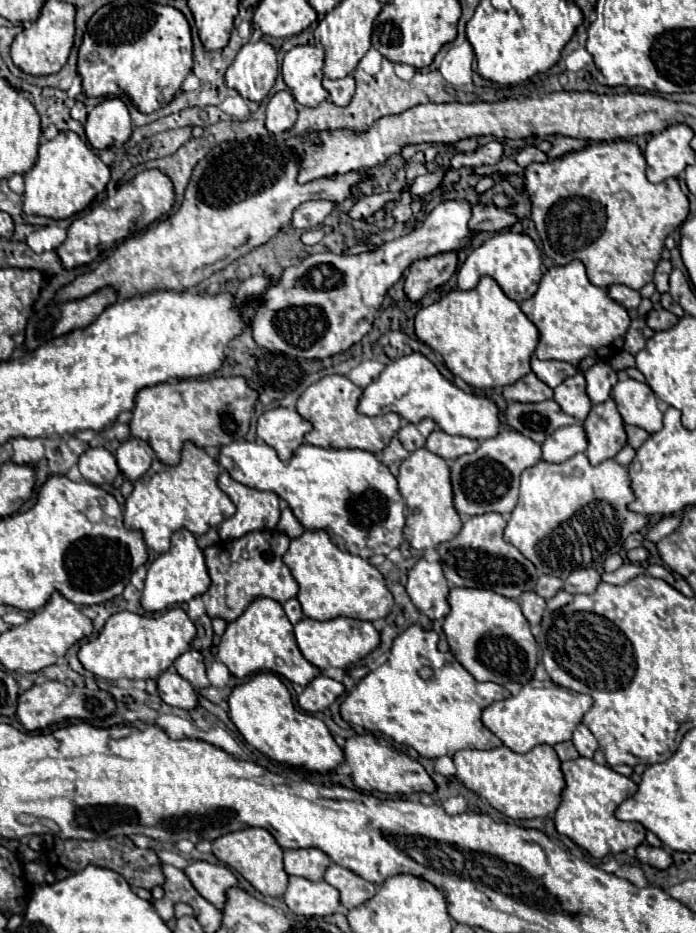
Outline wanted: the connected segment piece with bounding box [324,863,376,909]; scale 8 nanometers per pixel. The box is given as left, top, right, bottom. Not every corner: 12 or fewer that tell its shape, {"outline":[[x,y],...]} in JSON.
{"outline":[[332,863],[324,881],[340,891],[346,909],[374,897],[374,883]]}

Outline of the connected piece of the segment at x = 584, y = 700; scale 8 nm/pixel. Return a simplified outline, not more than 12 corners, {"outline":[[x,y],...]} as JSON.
{"outline":[[530,681],[482,723],[514,753],[572,739],[592,697]]}

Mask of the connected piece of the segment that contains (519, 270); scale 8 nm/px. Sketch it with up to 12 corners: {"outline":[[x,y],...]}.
{"outline":[[502,231],[458,269],[458,289],[492,277],[512,301],[532,297],[542,255],[528,235]]}

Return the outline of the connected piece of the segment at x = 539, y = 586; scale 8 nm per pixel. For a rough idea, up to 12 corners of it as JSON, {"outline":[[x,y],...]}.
{"outline":[[542,575],[536,583],[540,597],[548,601],[560,589],[558,577]]}

